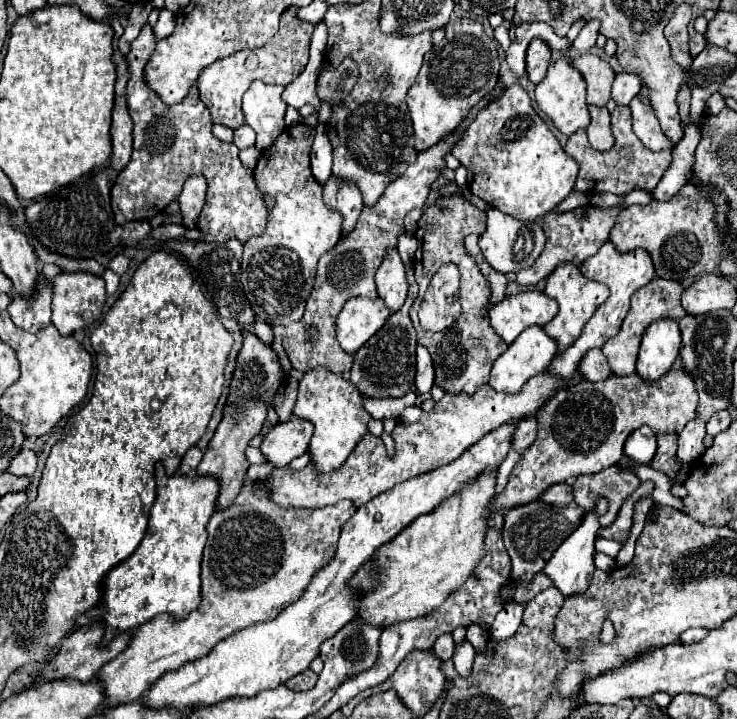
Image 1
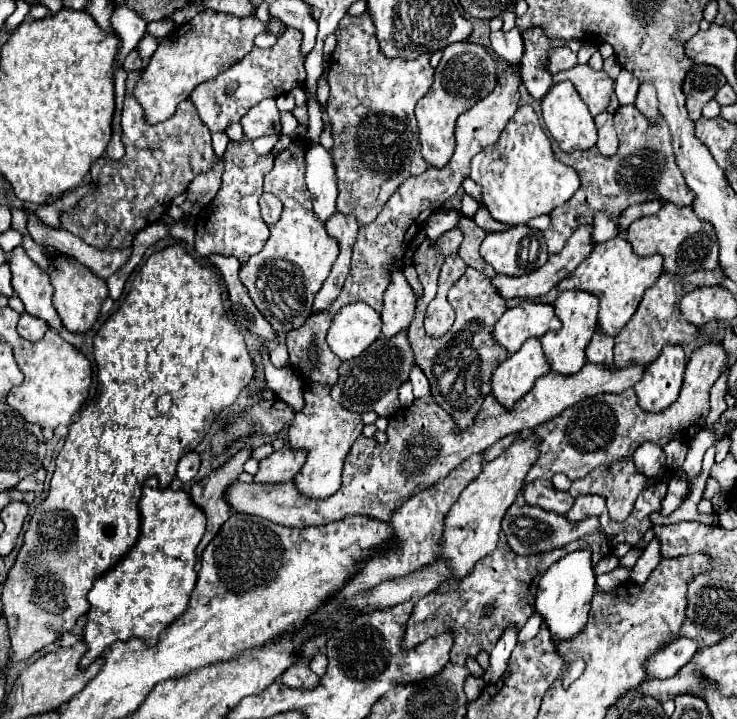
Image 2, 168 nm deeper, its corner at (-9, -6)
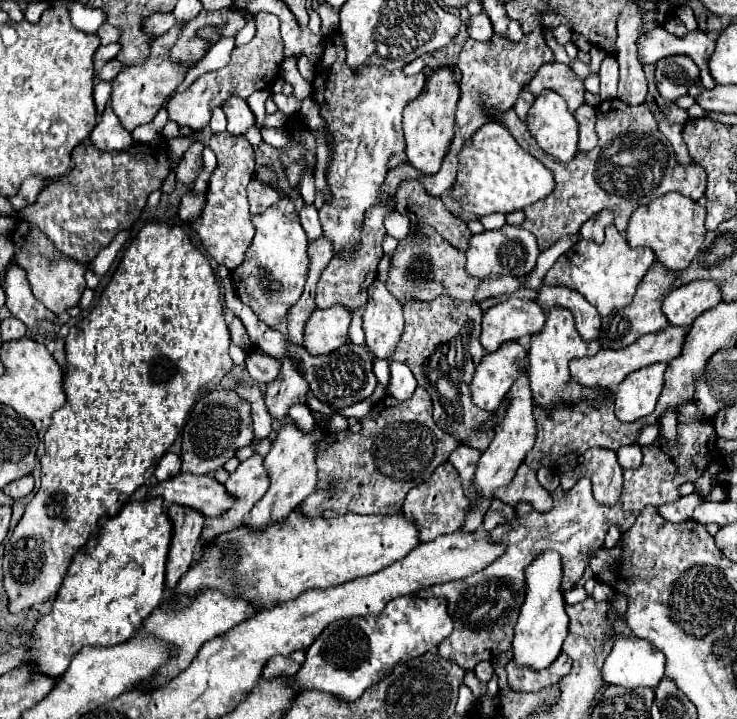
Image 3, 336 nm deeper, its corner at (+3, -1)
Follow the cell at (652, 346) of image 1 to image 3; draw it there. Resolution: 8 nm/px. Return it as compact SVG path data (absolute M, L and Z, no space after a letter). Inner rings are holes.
M656 363L630 373L614 391L616 417L620 421L636 421L654 411L664 387L664 371L668 363Z

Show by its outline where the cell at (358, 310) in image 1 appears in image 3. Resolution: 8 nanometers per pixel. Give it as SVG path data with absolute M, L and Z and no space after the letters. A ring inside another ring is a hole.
M334 305L330 309L314 309L306 323L304 347L312 355L326 355L336 351L348 341L348 329L352 323L350 309Z

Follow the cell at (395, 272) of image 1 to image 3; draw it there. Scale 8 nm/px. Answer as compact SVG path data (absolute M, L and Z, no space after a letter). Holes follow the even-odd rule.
M382 281L368 289L370 299L364 311L366 345L378 359L388 359L404 331L402 303L390 295Z

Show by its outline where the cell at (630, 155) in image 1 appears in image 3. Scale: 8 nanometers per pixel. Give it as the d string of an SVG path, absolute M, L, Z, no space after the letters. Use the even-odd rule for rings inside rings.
M612 99L612 101L602 101L596 107L596 111L598 111L598 135L600 135L598 147L588 153L580 151L568 163L560 163L550 155L542 155L542 149L530 135L528 127L518 119L518 115L512 109L496 117L504 125L508 125L508 129L512 129L516 141L526 151L530 151L536 159L540 159L554 173L556 179L556 191L552 191L548 199L536 201L534 205L524 209L526 221L522 223L522 227L536 235L540 251L546 251L564 235L578 233L578 229L602 209L614 211L616 227L618 231L624 231L630 213L640 205L648 205L656 197L676 191L698 201L705 195L706 171L696 163L688 167L680 167L674 161L672 145L658 131L658 123L648 103L632 107L620 99Z

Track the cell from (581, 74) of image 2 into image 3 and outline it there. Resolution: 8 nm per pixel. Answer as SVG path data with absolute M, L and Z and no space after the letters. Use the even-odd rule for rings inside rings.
M564 63L542 65L526 89L534 95L540 95L540 91L544 91L544 89L552 89L552 91L560 93L566 99L568 109L572 113L580 105L584 105L584 91L586 91L584 81L572 71L570 65L564 65Z

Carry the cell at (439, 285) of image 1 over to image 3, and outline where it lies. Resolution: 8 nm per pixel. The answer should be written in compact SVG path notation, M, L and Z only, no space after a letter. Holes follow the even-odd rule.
M412 225L408 237L404 237L398 243L396 253L392 255L392 267L390 277L386 281L388 291L404 303L404 299L420 299L420 301L432 301L436 295L446 293L454 299L462 301L484 301L488 297L498 297L504 293L514 293L516 289L522 289L526 283L526 277L512 277L512 275L488 275L488 277L472 277L466 271L466 255L458 251L456 247L442 239L436 229L432 227L420 227Z

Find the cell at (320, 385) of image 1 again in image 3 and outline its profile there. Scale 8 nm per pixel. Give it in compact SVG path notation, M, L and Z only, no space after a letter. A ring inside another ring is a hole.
M312 411L312 417L316 421L314 429L304 433L302 429L298 429L296 423L284 423L278 429L276 439L272 441L272 449L270 453L264 457L264 467L270 473L270 489L264 493L264 497L252 507L250 511L250 519L248 525L252 529L260 529L266 527L274 521L282 521L284 517L288 517L298 503L302 503L308 495L312 495L316 491L318 485L318 467L316 467L316 453L320 443L326 439L328 435L328 423L330 423L330 415L322 415L318 411Z

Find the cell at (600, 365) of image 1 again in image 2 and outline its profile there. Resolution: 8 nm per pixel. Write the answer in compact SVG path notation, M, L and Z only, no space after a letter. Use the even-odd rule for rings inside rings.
M598 324L598 330L596 330L592 342L586 348L588 360L594 362L594 364L604 364L604 366L612 364L612 348L614 348L614 338L604 336L600 332L600 324Z

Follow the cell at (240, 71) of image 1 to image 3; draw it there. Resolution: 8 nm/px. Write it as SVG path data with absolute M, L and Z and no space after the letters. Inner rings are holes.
M264 11L256 13L254 19L256 19L256 27L258 27L256 37L246 45L234 47L232 59L226 67L222 67L218 71L204 73L190 87L186 87L184 91L170 97L170 101L168 101L170 121L174 121L178 125L188 125L188 127L200 131L210 123L212 109L222 107L232 95L248 99L254 91L268 89L280 77L280 65L284 61L284 43L280 37L280 19L276 15L264 13Z

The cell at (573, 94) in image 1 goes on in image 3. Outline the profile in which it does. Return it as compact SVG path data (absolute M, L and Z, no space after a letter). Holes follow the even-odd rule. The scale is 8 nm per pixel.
M552 89L534 99L526 125L540 149L560 161L568 161L578 151L578 121L568 111L566 101Z

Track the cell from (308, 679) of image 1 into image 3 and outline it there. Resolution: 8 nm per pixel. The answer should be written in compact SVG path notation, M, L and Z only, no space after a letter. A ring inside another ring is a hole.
M272 657L266 663L262 675L266 679L272 679L272 677L292 677L292 675L296 675L298 669L300 669L300 665L294 659L290 659L290 657Z

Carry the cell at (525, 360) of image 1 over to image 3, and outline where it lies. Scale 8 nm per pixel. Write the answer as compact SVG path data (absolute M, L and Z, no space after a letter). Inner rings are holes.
M518 341L502 343L498 351L484 355L470 383L474 403L494 413L524 369L528 369L528 351Z

